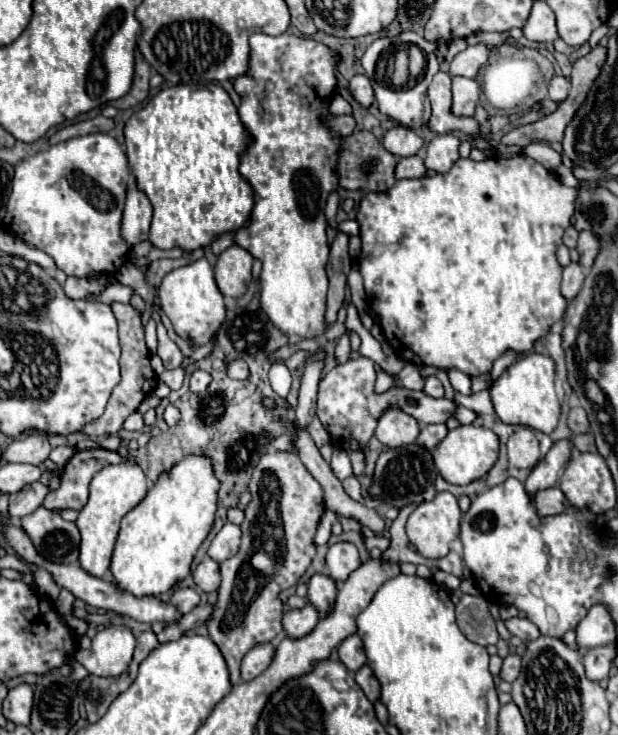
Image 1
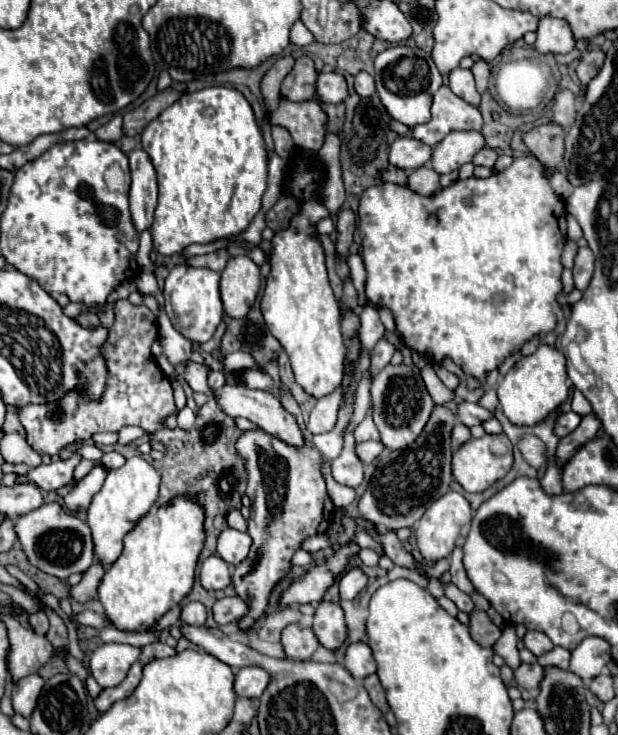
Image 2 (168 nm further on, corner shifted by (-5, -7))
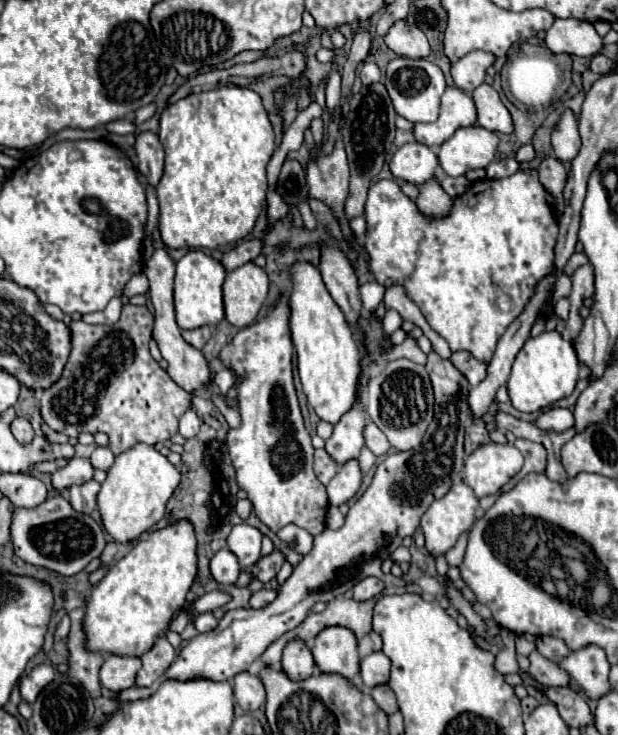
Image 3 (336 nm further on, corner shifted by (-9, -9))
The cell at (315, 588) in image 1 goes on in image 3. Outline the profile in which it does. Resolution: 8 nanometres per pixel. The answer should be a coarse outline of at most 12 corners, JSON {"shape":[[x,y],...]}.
{"shape":[[325,628],[315,638],[319,672],[353,680],[359,652],[353,632]]}

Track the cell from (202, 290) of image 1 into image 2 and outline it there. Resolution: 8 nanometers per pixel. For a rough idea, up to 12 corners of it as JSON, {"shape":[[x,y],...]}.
{"shape":[[175,266],[163,298],[171,324],[207,342],[225,314],[219,274]]}

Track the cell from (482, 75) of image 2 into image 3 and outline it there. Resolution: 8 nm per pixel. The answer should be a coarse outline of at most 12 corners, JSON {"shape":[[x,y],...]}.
{"shape":[[477,86],[473,102],[479,126],[513,134],[511,114],[497,90]]}

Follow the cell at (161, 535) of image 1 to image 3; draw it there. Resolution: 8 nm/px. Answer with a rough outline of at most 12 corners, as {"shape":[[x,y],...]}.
{"shape":[[181,520],[91,588],[89,652],[143,656],[185,606],[197,540]]}

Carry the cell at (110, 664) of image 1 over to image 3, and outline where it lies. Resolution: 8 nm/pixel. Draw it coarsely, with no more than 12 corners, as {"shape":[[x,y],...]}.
{"shape":[[107,656],[101,684],[121,692],[135,686],[141,660]]}

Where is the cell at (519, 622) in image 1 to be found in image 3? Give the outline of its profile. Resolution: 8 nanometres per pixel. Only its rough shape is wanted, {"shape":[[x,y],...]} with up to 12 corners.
{"shape":[[537,638],[537,650],[549,660],[571,652],[561,638]]}

